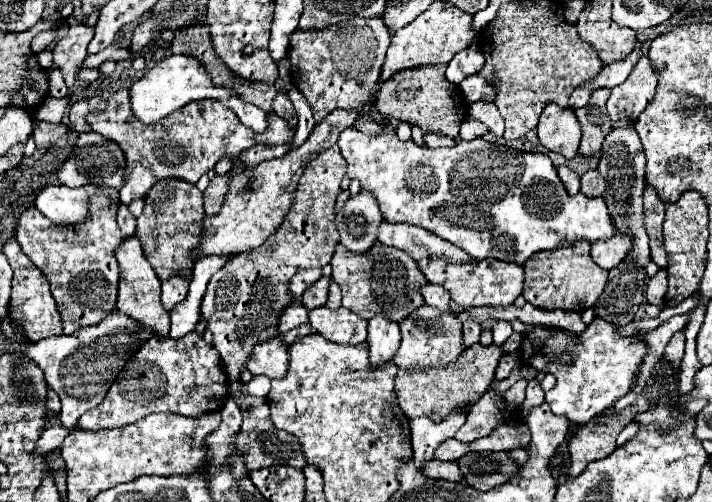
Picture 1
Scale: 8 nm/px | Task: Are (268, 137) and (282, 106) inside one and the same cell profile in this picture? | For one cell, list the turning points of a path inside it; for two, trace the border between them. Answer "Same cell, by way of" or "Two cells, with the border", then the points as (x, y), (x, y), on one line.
Two cells, with the border (272, 111), (277, 116), (283, 117), (285, 120), (288, 120), (290, 122), (290, 125), (295, 128)

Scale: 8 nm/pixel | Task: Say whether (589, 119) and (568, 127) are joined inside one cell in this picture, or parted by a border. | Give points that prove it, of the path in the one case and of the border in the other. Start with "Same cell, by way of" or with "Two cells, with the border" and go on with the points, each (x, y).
Two cells, with the border (574, 109), (575, 116), (577, 117), (577, 120), (579, 121), (579, 124), (582, 128), (582, 136), (578, 153)

